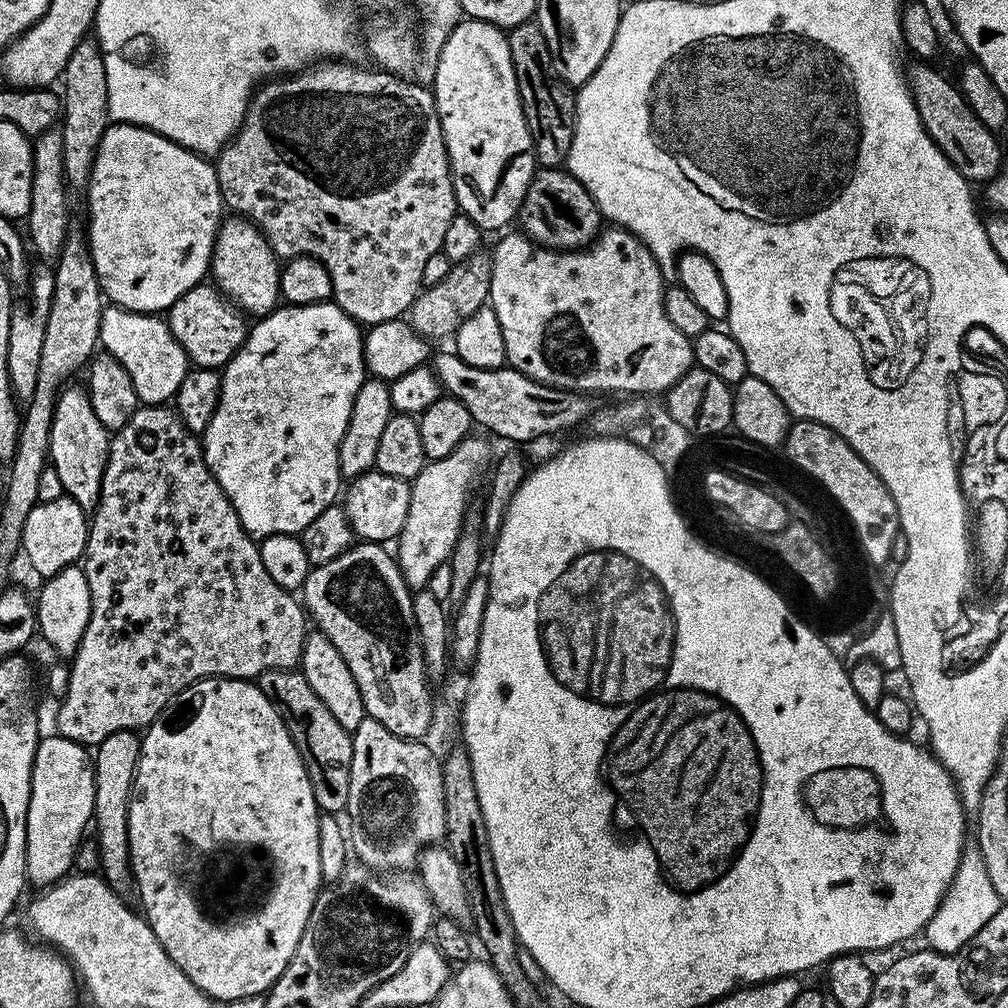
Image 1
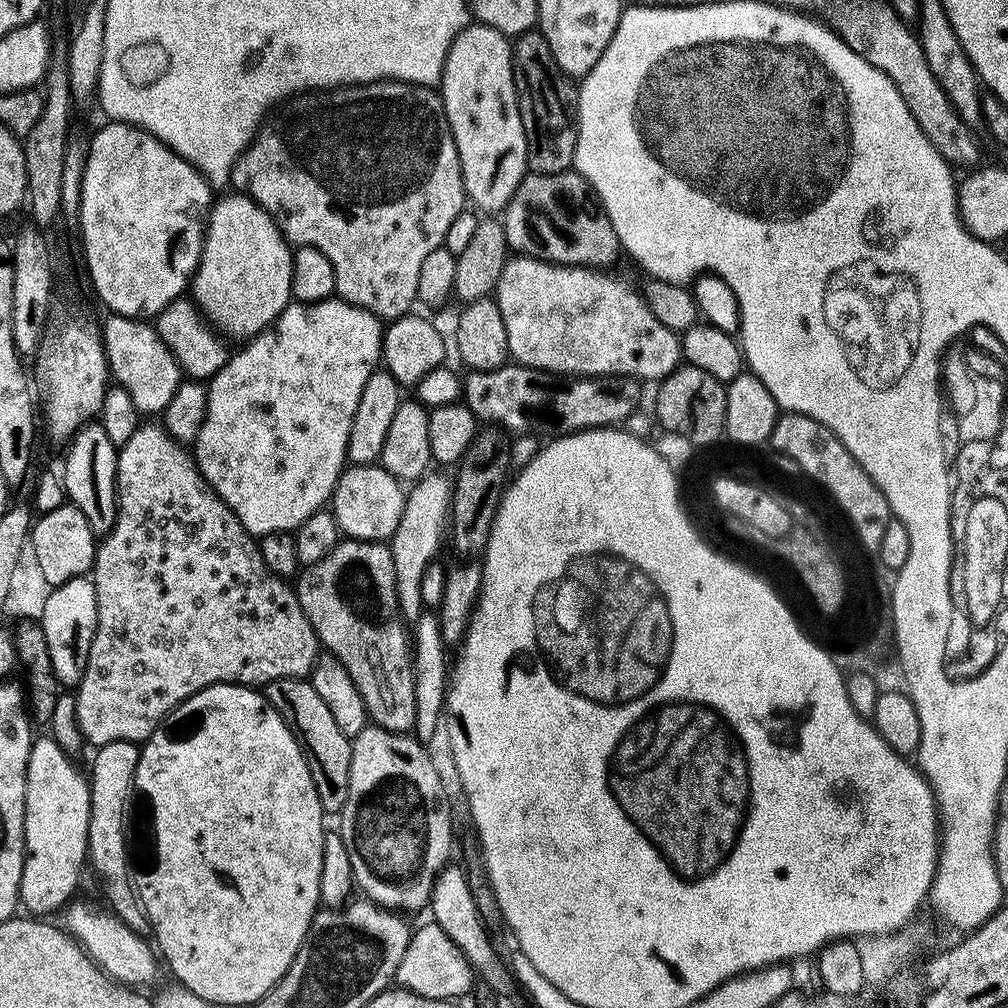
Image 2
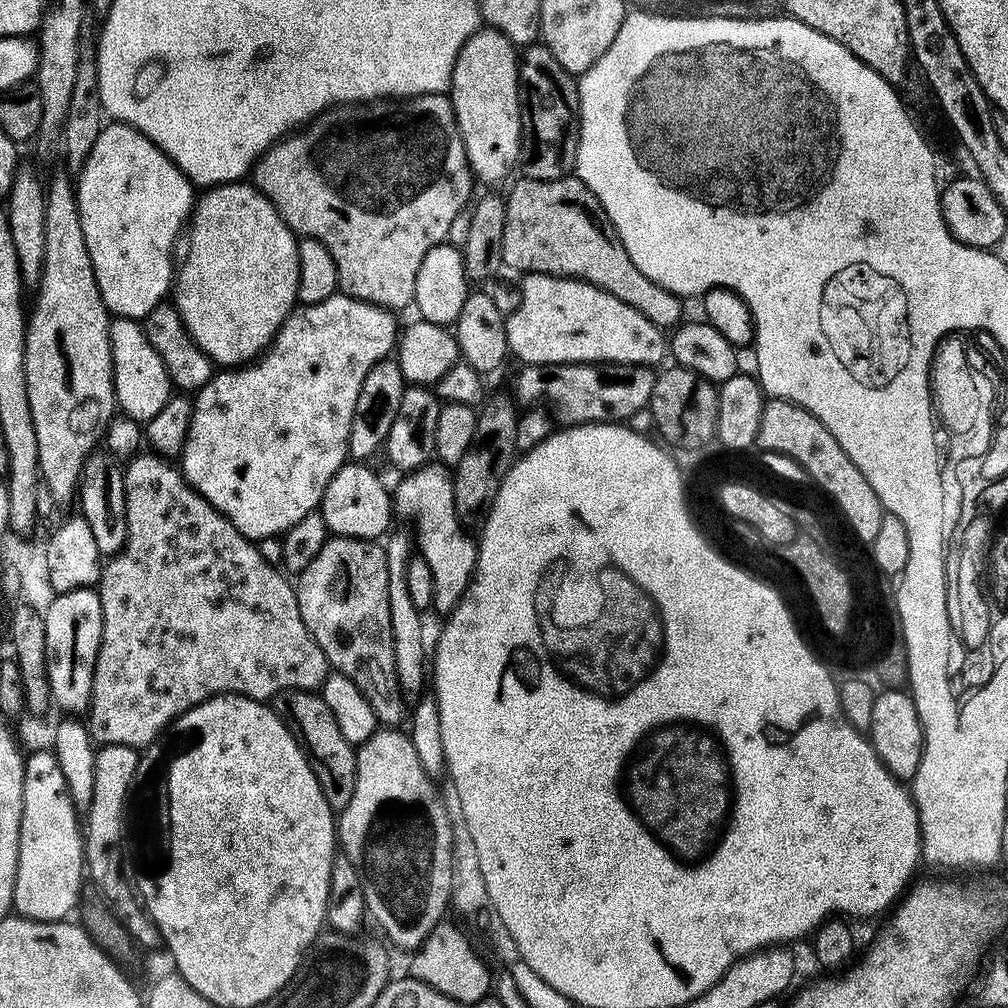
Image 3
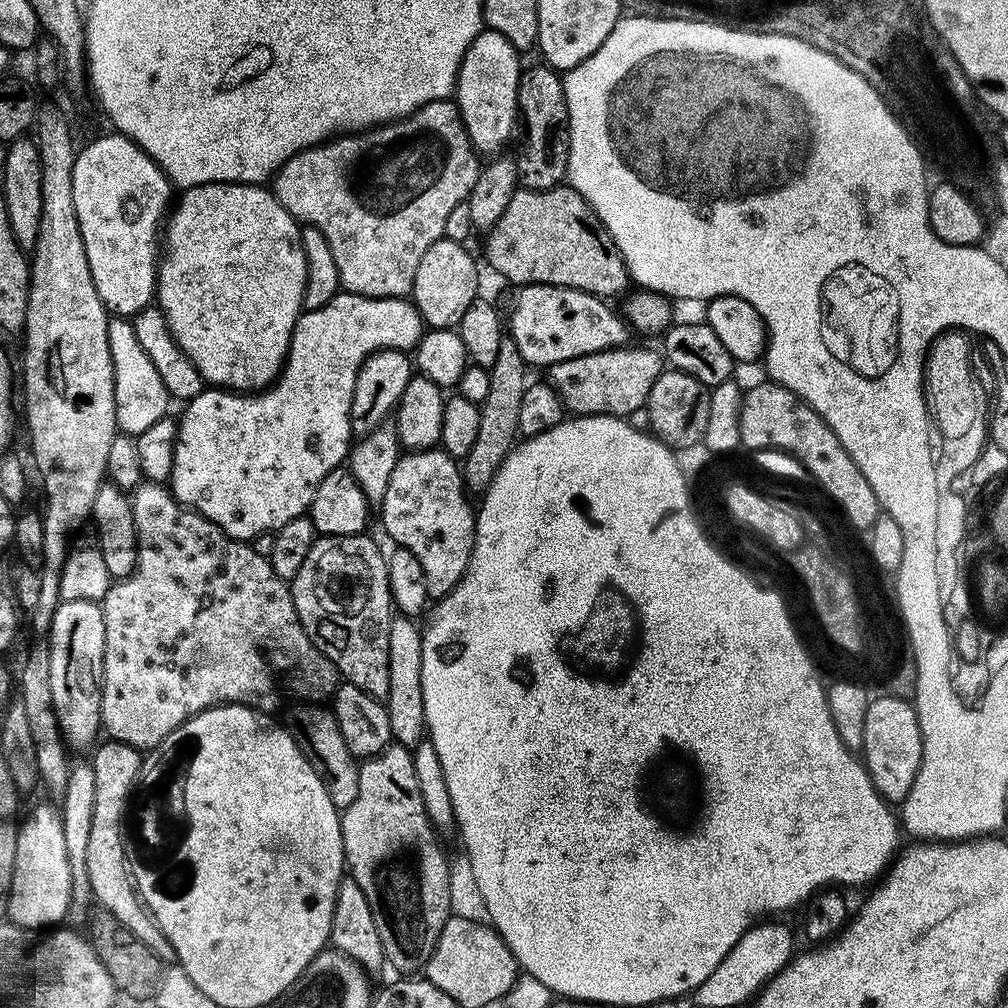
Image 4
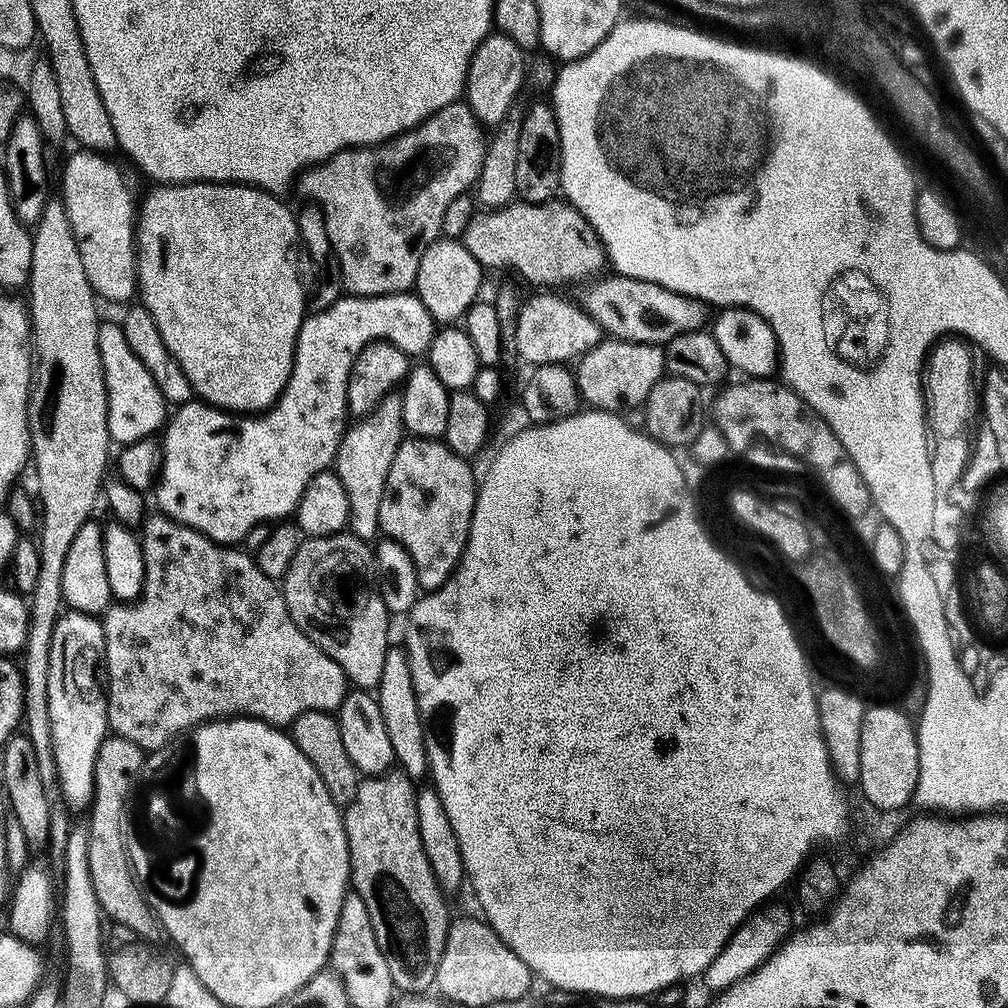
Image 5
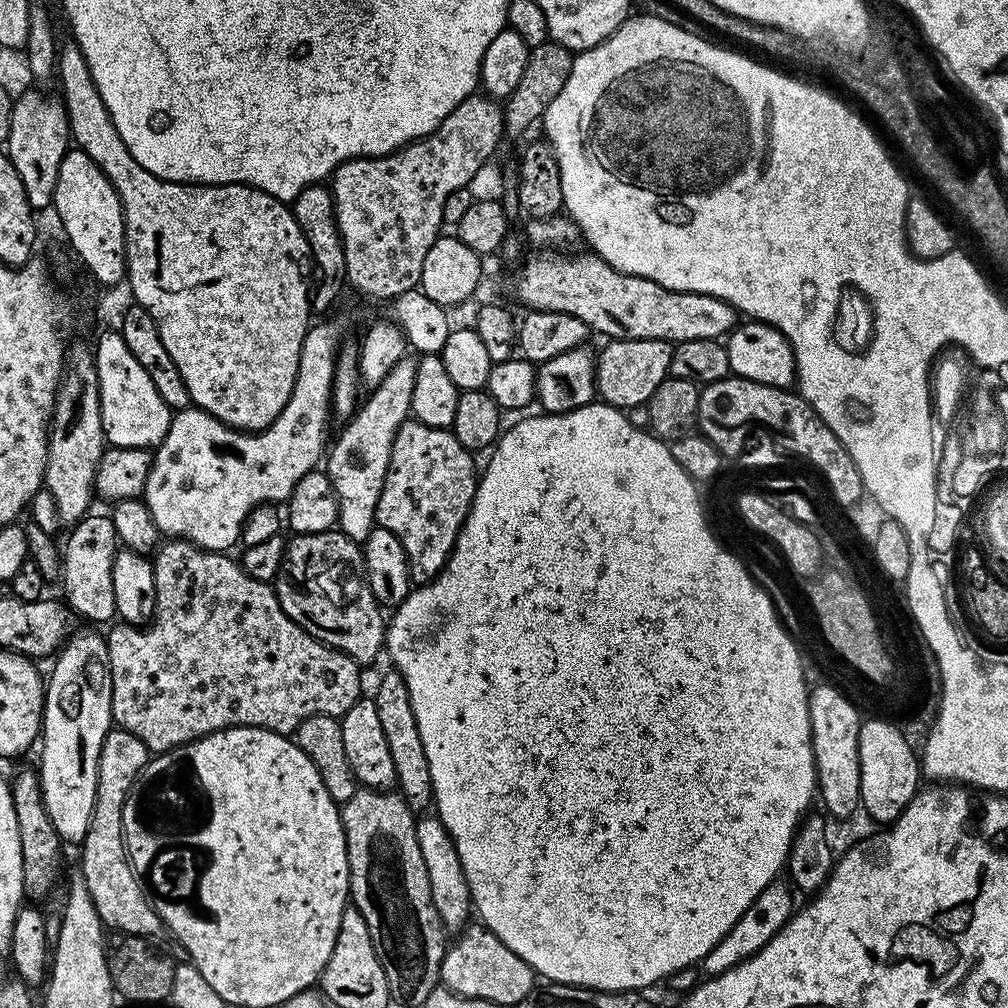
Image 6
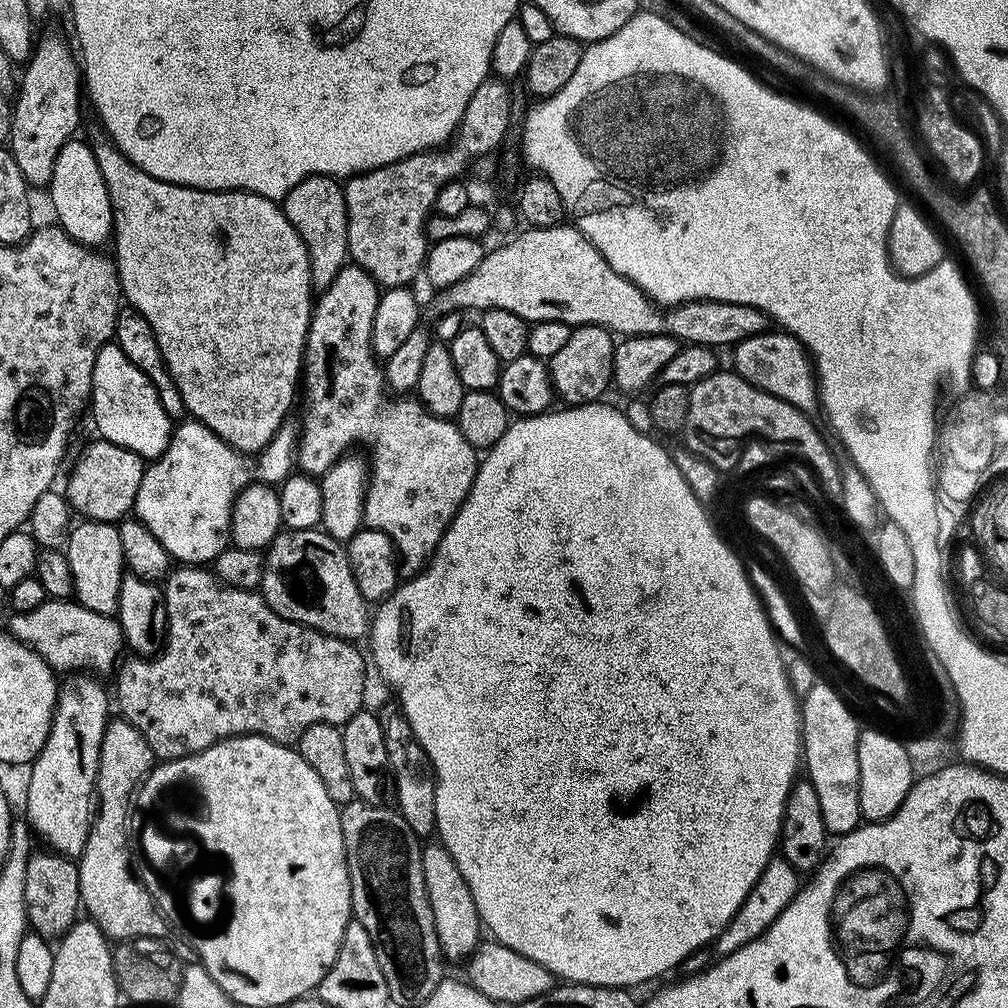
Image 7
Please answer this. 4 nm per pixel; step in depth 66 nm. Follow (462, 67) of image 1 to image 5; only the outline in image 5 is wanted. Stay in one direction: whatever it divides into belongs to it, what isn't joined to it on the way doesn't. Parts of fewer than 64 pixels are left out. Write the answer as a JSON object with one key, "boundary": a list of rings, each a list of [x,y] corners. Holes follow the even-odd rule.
{"boundary":[[[493,31],[478,46],[468,67],[466,103],[472,107],[481,124],[498,126],[508,117],[509,112],[513,111],[515,104],[512,103],[515,102],[524,80],[526,84],[524,56],[526,56],[525,49],[520,48],[510,38],[506,38],[497,31]]]}

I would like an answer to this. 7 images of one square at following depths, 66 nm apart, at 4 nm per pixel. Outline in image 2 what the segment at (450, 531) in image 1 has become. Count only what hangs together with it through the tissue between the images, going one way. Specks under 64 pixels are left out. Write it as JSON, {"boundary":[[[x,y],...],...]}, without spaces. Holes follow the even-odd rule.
{"boundary":[[[429,470],[407,489],[402,518],[394,530],[390,547],[394,558],[396,602],[405,621],[414,622],[422,611],[422,570],[437,559],[440,543],[445,543],[446,529],[452,511],[452,480],[442,473]]]}

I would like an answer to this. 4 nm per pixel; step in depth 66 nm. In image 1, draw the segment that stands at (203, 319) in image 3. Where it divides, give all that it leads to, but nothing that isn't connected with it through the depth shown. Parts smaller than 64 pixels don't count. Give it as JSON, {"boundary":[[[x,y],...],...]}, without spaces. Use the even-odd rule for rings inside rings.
{"boundary":[[[243,218],[228,219],[221,223],[220,230],[216,233],[211,279],[241,312],[252,318],[266,316],[277,307],[280,300],[281,261],[256,225]]]}

